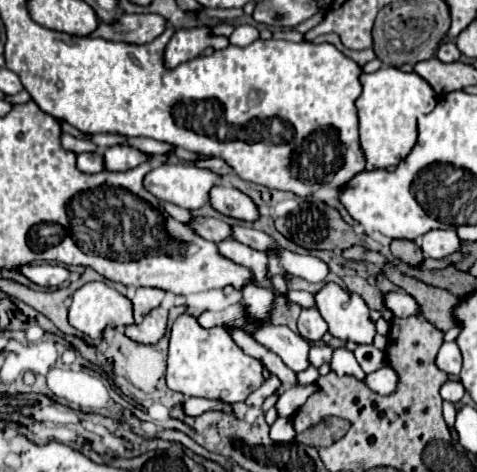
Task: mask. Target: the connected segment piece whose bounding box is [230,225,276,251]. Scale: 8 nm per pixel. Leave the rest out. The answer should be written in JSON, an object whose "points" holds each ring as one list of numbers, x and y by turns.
{"points":[[232,225,234,229,234,241,240,241,252,249,258,249,258,251,266,251,270,247,276,247,276,241,272,237,268,237,266,233,262,231,256,231,256,229,250,229,250,227,242,227,242,225]]}

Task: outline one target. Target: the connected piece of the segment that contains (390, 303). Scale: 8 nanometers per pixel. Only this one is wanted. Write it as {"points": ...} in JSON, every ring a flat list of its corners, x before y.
{"points":[[390,291,382,295,382,305,394,313,394,317,418,315,418,303,404,291]]}

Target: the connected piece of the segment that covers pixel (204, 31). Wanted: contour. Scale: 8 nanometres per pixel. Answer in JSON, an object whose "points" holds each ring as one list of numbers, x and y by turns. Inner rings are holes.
{"points":[[194,27,194,29,180,29,174,33,174,37,166,45,164,63,166,67,176,67,184,61,190,61,198,57,206,47,224,49,230,41,227,37,214,37,210,35,208,27]]}

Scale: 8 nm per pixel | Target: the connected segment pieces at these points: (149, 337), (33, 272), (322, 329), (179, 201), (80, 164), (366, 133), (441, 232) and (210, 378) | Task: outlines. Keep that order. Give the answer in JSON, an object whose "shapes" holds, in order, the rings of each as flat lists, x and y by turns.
{"shapes":[[[156,307,144,317,140,325,126,327,126,335,144,345,158,343,166,333,166,319,168,319,168,311,164,307]],[[20,265,16,271,26,275,32,283,40,287,58,287,66,279,68,271,60,271,60,265]],[[302,309,300,317,298,317,298,335,302,339,320,343,326,331,328,331,328,325,324,323,318,309]],[[160,165,146,173,144,187,162,201,170,201,184,209,198,209,208,203,208,193,218,181,208,169,194,165]],[[94,151,94,153,78,153,76,155,76,167,82,173,100,173,104,169,104,161,102,161,102,155,98,151]],[[380,67,376,73,364,73,362,95,356,99,356,109,360,117,360,143,366,153,366,169,386,169,396,167,414,147,418,129,416,115,420,109,436,107,434,89,416,73,404,73,396,67]],[[432,229,430,233,422,235,420,249,422,249,424,257,442,259,460,249,460,239,454,233,454,229]],[[180,315,172,325,168,373,166,383,172,391,180,391,186,397,220,399,224,403,244,401,248,393,256,391,262,383,264,365,254,357,248,357,228,335,226,329,204,329,190,315]]]}

